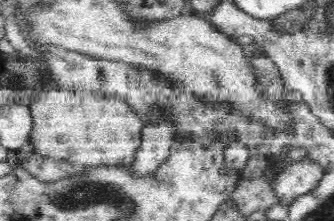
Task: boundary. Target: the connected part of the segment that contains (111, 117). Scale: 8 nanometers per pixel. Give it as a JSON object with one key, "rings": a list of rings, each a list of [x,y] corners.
{"rings":[[[48,86],[46,90],[40,92],[39,95],[35,96],[35,102],[29,105],[31,109],[34,125],[31,133],[31,141],[33,142],[33,151],[36,153],[41,153],[42,155],[52,155],[52,157],[57,157],[58,159],[66,159],[73,165],[100,165],[100,164],[132,164],[135,160],[135,153],[137,149],[141,146],[142,132],[144,127],[144,118],[135,110],[134,104],[128,99],[124,99],[120,95],[114,93],[100,92],[100,91],[86,91],[80,89],[72,89],[65,91],[62,88]]]}

